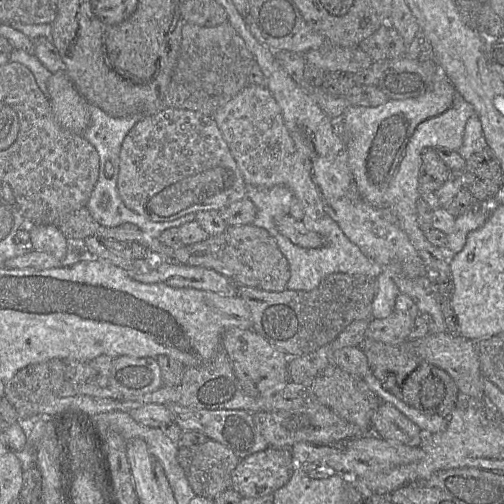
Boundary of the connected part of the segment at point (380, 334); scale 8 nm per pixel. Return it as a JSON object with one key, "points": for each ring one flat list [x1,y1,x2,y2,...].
{"points":[[394,311,387,318,371,319,365,338,389,345,401,344,409,340,413,320,409,314,401,311]]}

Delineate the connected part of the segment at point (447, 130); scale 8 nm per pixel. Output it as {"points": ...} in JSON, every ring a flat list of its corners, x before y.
{"points":[[440,73,431,89,422,96,389,99,376,107,350,106,337,121,341,124,341,132,346,135,348,162,359,193,372,206,393,213,431,273,450,276,449,261,453,254,448,248,432,245,425,235,426,230,418,222,421,155,429,147,458,151,463,143,466,122,474,114,474,107]]}

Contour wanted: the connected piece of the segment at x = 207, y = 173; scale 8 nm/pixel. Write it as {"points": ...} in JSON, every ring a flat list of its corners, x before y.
{"points":[[165,108,143,117,126,135,119,155,118,193,125,206,153,222,174,221,190,213,219,211,247,197,248,185,215,120,200,112]]}

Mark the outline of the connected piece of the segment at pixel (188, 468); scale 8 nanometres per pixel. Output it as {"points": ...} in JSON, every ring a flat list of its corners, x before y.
{"points":[[212,439,180,448,177,460,194,494,210,499,231,487,231,473,240,461,231,449]]}

